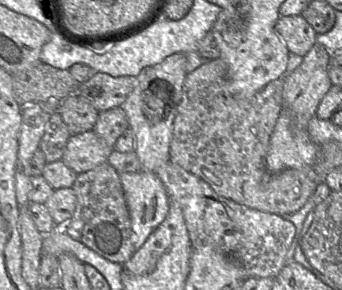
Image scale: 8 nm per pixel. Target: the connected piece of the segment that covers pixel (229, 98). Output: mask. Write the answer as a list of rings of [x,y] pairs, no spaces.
[[[218,58],[204,63],[188,73],[174,119],[170,144],[170,161],[204,180],[220,196],[251,209],[277,215],[297,212],[313,195],[323,180],[314,168],[286,169],[270,173],[266,168],[271,134],[283,110],[283,81],[275,79],[250,98],[235,96],[229,89],[227,66]]]

